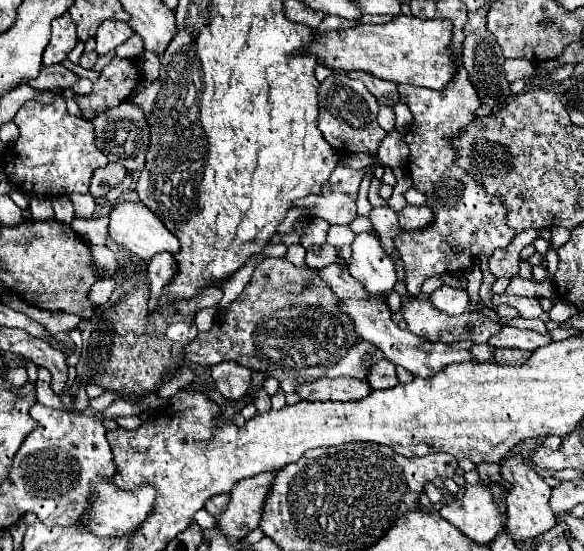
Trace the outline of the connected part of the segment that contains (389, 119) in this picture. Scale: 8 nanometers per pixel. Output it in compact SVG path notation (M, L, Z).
M383 104L381 110L379 110L379 124L385 132L391 132L395 128L395 112L393 112L393 106L387 106Z

